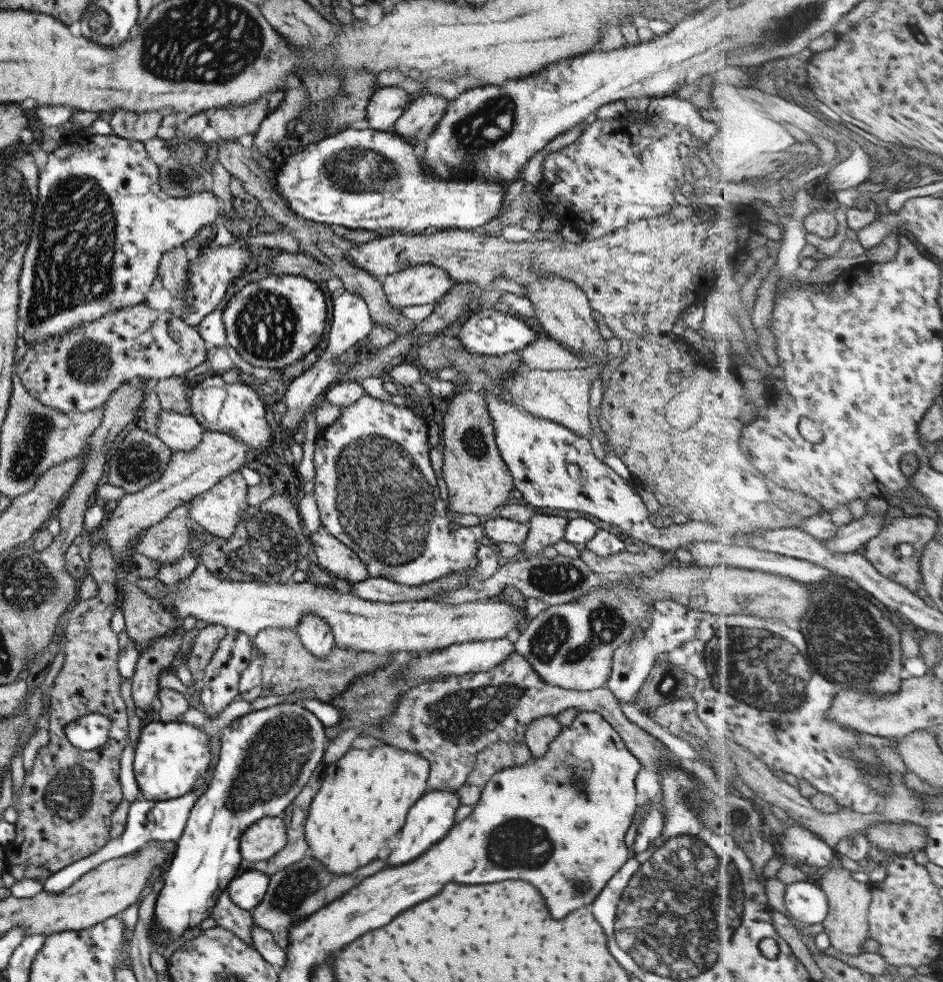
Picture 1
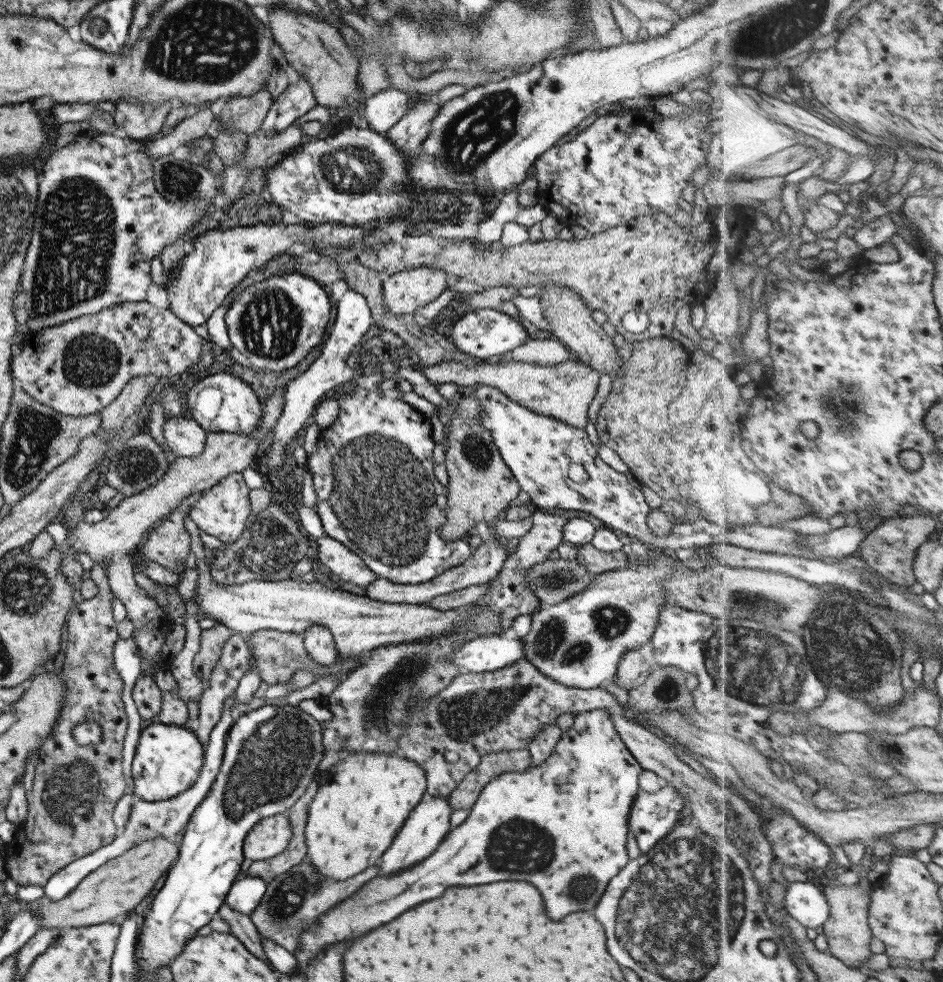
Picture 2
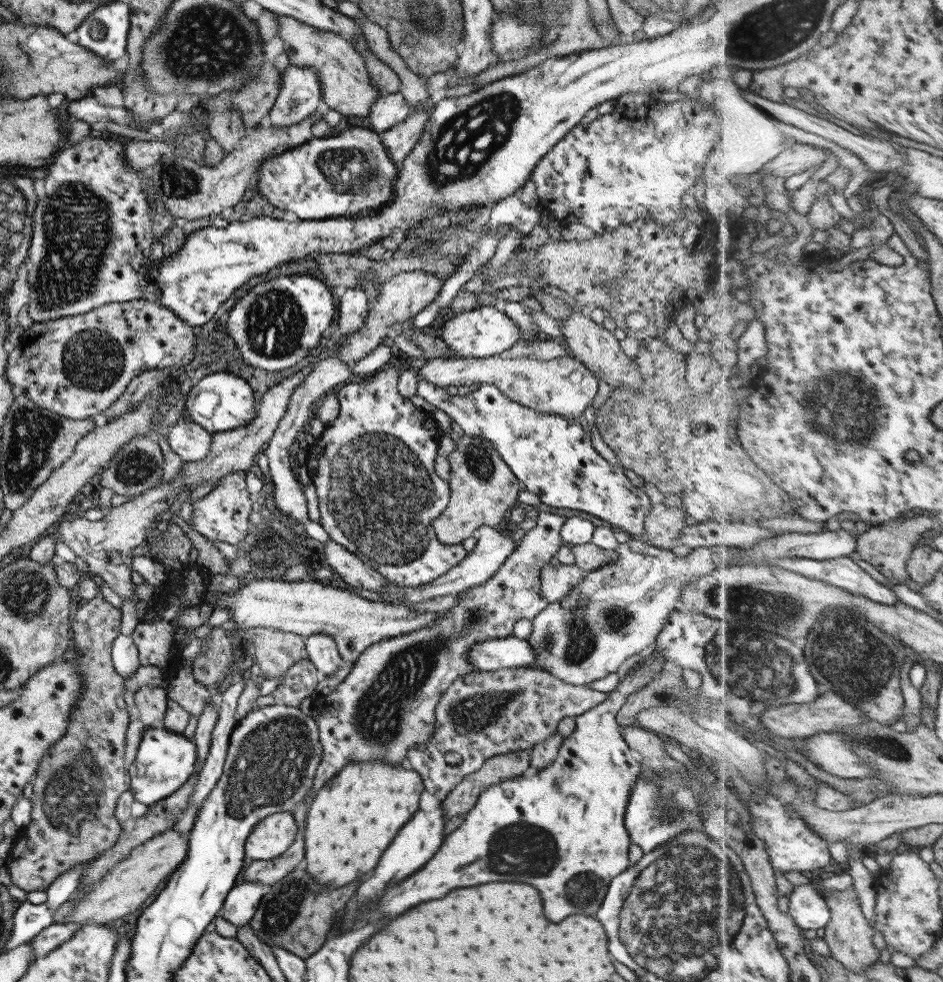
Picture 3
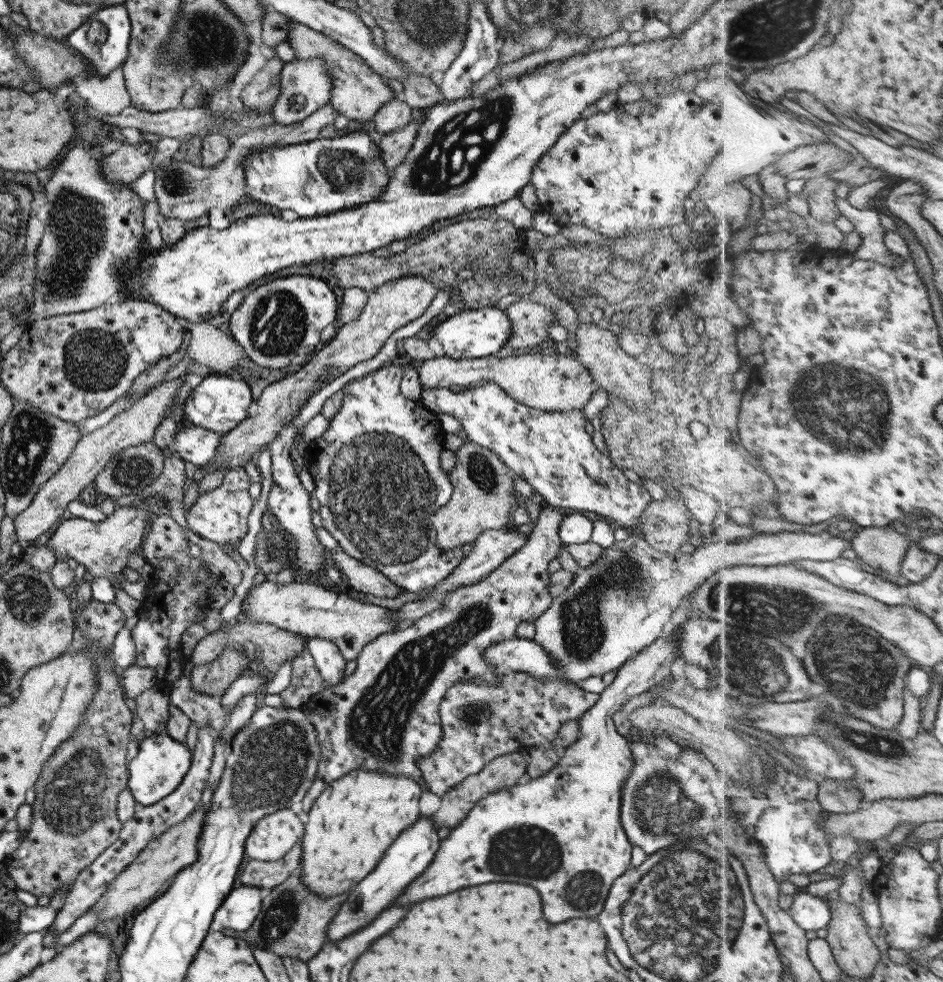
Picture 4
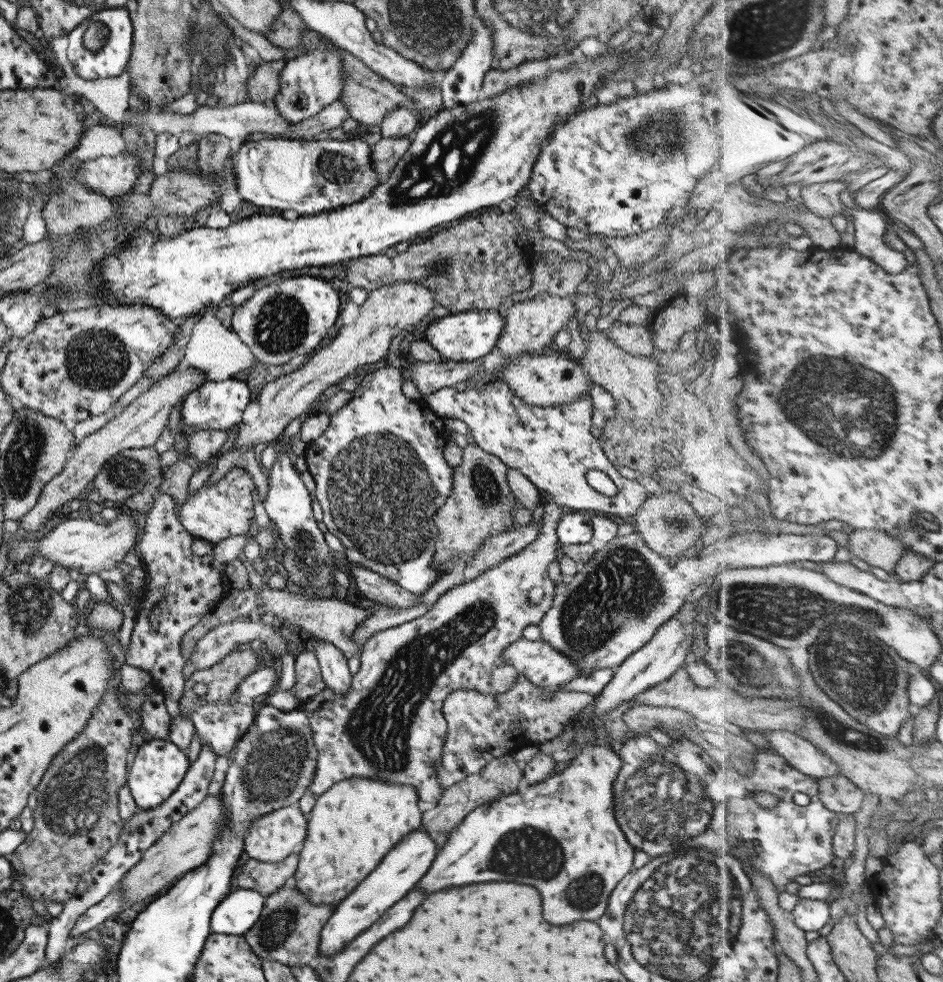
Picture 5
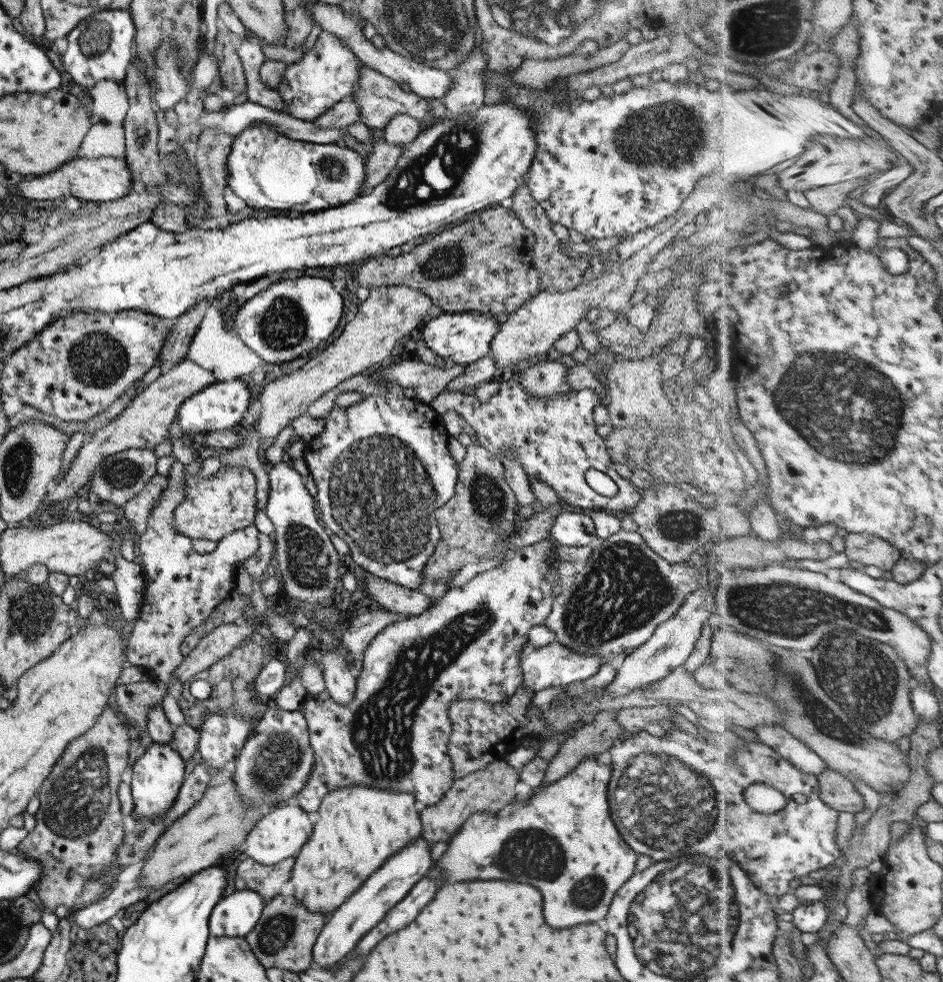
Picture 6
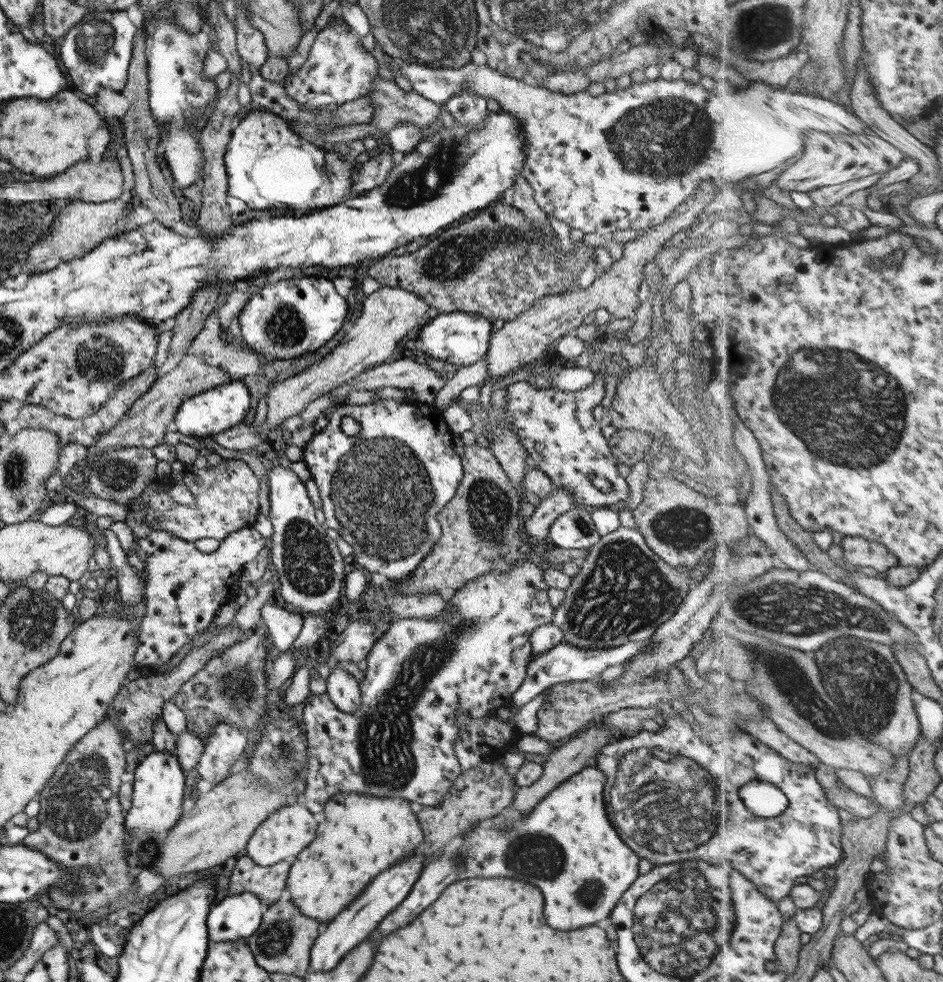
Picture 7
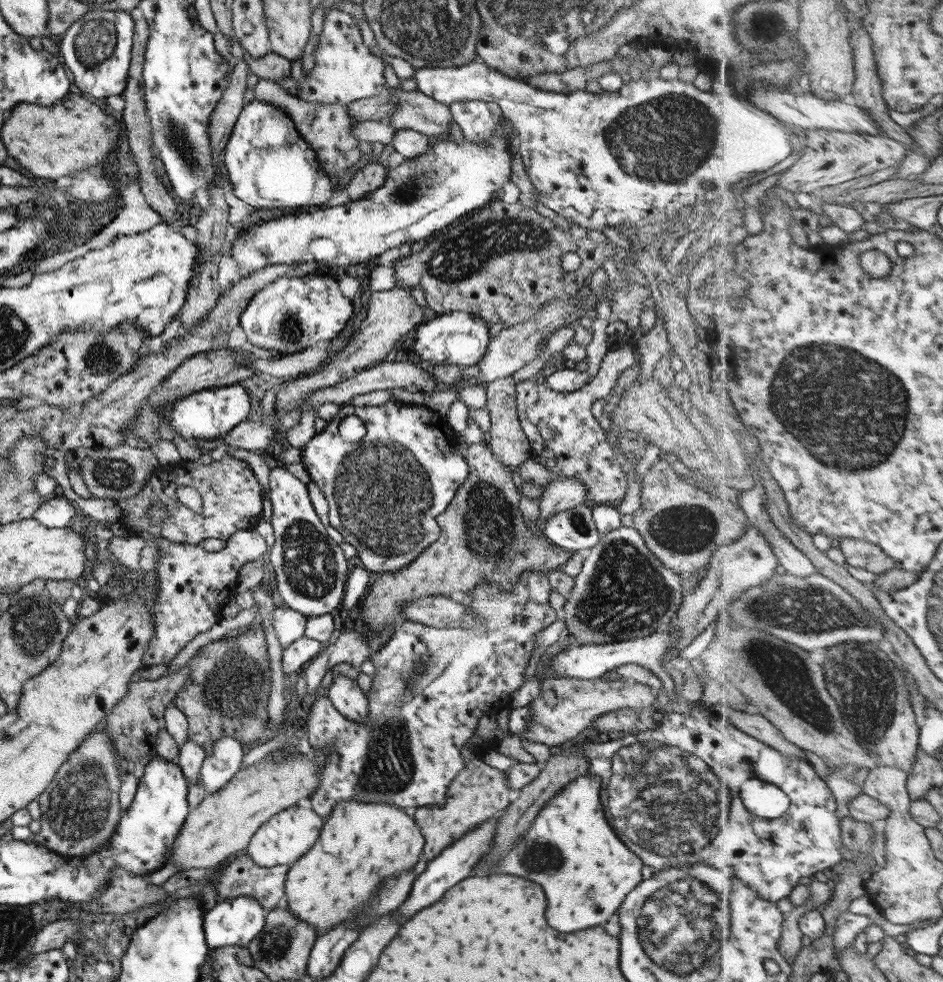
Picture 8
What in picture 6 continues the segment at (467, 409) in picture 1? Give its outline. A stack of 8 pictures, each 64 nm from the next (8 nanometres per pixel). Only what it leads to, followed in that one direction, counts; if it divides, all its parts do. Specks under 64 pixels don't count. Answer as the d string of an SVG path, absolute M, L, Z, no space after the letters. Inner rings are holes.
M473 443L466 447L466 455L457 467L459 468L459 475L455 494L448 502L445 502L444 506L435 510L441 537L423 570L425 582L434 585L438 582L451 582L466 564L486 564L487 560L493 558L497 558L498 562L503 563L506 558L511 557L508 550L516 552L516 548L507 546L507 538L518 530L517 514L521 506L514 492L506 483L505 468L499 456L492 454L479 444Z

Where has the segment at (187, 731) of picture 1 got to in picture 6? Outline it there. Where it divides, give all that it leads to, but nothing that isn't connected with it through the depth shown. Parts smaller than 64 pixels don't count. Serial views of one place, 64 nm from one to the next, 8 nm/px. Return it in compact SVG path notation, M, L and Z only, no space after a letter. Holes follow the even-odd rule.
M153 743L146 748L146 753L136 760L132 766L131 795L135 804L132 816L135 820L150 818L150 820L162 820L170 812L172 803L178 796L180 787L185 779L185 760L171 746Z

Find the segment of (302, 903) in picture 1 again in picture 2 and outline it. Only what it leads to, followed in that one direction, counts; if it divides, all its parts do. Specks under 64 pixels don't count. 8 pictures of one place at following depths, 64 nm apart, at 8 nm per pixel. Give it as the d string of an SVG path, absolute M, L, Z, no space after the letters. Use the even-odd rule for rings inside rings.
M306 858L302 863L293 866L267 883L265 895L249 917L260 936L271 938L282 948L294 953L299 944L299 934L303 930L306 930L310 925L315 925L319 916L326 914L328 910L353 895L370 878L378 876L378 872L380 872L380 868L376 864L343 881L324 880L315 869L312 861Z

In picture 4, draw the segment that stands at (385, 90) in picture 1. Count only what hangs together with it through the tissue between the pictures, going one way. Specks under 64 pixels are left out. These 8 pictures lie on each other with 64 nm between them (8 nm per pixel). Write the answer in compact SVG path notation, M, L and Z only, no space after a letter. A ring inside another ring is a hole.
M394 97L378 109L373 120L377 132L385 135L393 130L404 128L416 114L417 112L410 108L402 97Z

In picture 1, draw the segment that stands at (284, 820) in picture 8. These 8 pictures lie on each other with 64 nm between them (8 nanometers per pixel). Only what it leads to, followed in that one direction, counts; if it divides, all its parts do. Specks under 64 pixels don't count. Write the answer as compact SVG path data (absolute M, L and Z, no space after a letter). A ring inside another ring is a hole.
M281 816L265 817L250 825L240 837L240 854L244 860L260 862L278 854L287 843L287 830Z

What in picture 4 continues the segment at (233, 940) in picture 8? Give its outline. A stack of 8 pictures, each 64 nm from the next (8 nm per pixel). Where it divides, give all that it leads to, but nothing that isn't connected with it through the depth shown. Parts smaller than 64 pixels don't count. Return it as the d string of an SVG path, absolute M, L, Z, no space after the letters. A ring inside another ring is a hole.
M255 886L233 888L214 912L210 931L221 932L223 928L232 928L238 932L248 930L260 912L264 895L264 890Z

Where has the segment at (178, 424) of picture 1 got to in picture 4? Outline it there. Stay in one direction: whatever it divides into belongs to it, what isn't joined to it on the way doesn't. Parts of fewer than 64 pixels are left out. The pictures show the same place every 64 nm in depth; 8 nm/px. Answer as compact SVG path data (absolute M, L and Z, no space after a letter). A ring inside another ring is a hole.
M180 422L169 447L191 467L205 465L215 455L220 437L220 432Z

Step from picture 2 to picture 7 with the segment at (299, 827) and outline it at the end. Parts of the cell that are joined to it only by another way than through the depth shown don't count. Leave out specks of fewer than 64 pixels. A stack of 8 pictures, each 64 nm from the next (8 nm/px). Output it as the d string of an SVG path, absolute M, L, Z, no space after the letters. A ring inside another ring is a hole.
M245 854L238 855L234 870L230 876L230 882L228 883L228 896L240 894L241 891L251 892L258 896L263 905L270 906L282 896L282 890L287 886L290 867L290 861L282 861L275 865L265 867L256 864Z

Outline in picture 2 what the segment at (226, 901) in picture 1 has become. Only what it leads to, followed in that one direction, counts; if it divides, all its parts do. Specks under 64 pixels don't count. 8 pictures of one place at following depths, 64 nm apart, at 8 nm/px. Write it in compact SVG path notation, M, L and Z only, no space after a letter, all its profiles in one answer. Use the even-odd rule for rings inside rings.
M224 900L224 903L222 903L218 909L218 916L220 916L224 922L228 922L231 934L242 942L251 952L250 954L254 954L256 958L262 959L271 966L271 962L266 959L266 955L264 955L259 932L248 915L231 909Z

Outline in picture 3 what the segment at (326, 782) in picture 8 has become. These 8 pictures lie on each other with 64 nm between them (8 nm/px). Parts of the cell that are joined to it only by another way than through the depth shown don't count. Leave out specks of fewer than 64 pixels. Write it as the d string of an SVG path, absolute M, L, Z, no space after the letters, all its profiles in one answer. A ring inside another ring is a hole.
M539 511L536 526L525 532L517 547L505 557L504 564L480 586L469 588L461 593L461 600L450 610L441 613L441 618L427 624L420 630L409 632L404 636L384 639L369 646L353 662L351 673L339 683L336 689L327 696L316 696L312 708L318 710L316 723L319 730L319 742L322 746L322 758L315 772L313 787L304 798L310 808L315 794L326 782L334 778L345 764L352 761L382 761L391 765L402 765L410 768L407 759L410 748L424 748L434 732L436 719L434 712L440 696L460 677L475 672L467 659L469 648L483 640L501 639L513 634L513 626L520 618L532 620L550 602L541 595L541 568L556 556L564 544L561 539L561 528L567 518L550 511Z

